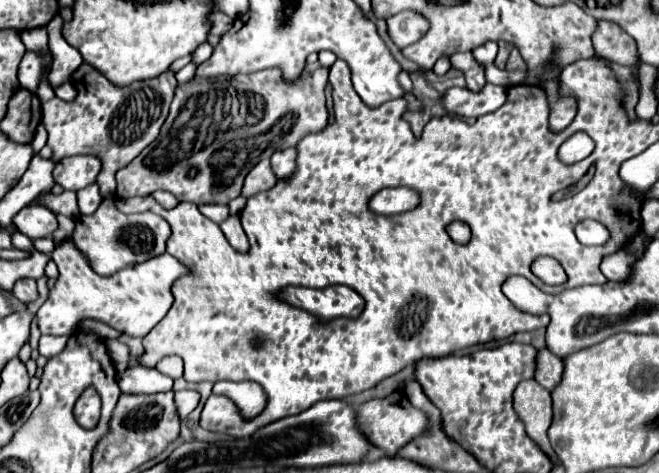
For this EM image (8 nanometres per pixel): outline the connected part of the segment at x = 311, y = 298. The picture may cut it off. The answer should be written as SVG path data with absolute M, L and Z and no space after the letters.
M287 286L277 294L281 302L303 308L321 320L339 316L355 318L363 312L363 298L347 286L329 286L323 290L311 290L301 286Z

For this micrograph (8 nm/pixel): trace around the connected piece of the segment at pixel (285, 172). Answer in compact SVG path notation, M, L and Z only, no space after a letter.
M285 148L271 156L271 168L275 170L277 180L289 180L295 174L295 168L297 168L295 156L297 156L295 148Z

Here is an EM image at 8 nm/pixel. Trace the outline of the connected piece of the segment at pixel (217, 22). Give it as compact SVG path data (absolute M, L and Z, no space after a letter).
M215 8L208 15L209 20L211 21L211 29L209 34L221 36L229 28L231 21L226 14L222 13L219 9Z

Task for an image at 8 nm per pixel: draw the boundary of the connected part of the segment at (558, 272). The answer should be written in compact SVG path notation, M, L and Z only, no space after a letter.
M549 256L537 258L533 262L533 274L539 276L545 284L563 284L567 280L565 270L561 268L561 264Z

